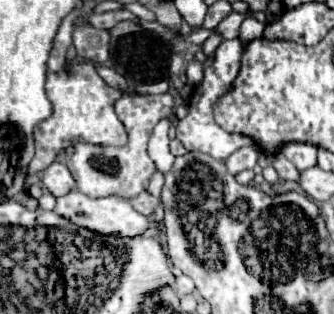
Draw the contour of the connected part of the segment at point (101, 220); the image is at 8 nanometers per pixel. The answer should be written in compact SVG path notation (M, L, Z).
M71 190L67 196L57 198L55 212L67 220L71 220L77 226L85 226L89 230L95 230L99 234L117 234L117 236L135 236L143 232L149 226L149 220L139 214L129 200L119 196L107 196L107 198L89 198L81 194L79 190Z

